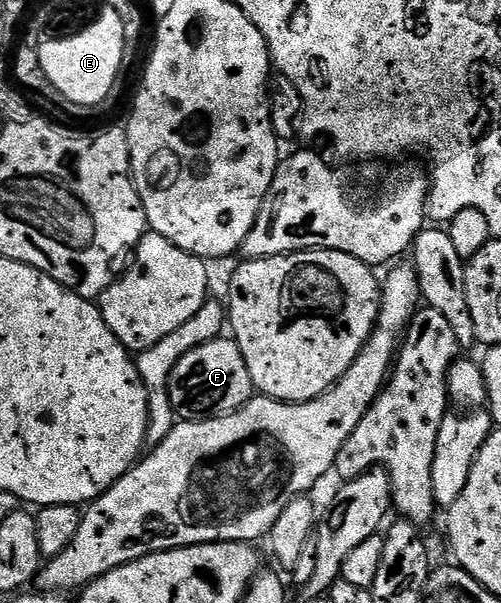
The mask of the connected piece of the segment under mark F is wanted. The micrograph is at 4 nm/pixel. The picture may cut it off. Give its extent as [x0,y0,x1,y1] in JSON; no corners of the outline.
[169,337,256,423]

